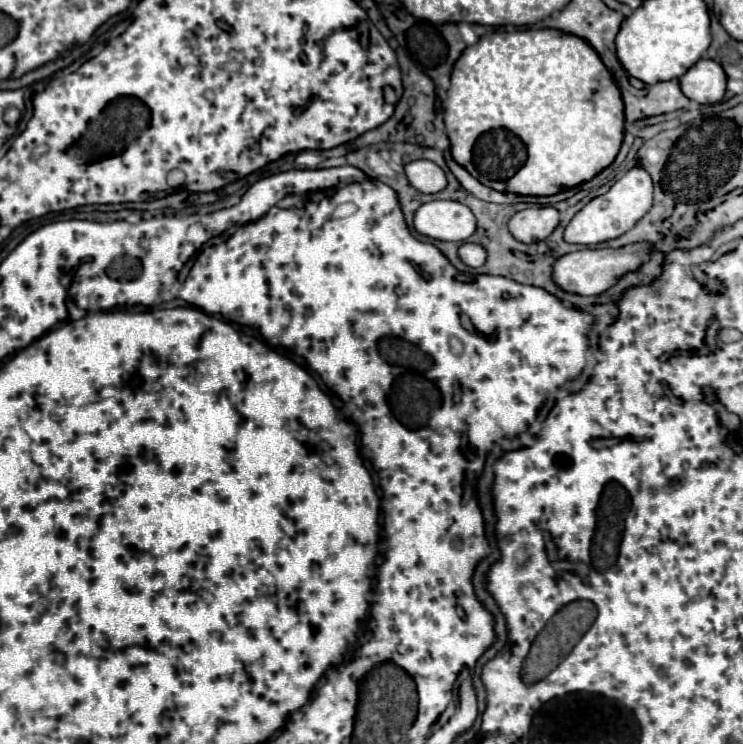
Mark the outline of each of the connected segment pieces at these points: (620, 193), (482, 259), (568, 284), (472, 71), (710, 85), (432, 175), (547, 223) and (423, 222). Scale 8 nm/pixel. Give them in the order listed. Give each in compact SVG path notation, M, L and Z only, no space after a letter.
M632 167L622 179L618 179L612 189L596 199L592 199L584 209L580 209L564 231L568 243L602 243L620 237L636 225L652 207L652 181L650 175L640 167Z
M464 243L458 249L458 255L470 267L482 267L486 263L486 251L482 249L482 245L476 245L476 243Z
M642 241L638 245L624 245L622 249L612 249L612 247L584 249L584 251L576 251L560 257L554 265L552 277L556 285L560 285L568 293L600 295L606 289L610 289L610 285L614 285L614 281L618 281L622 273L632 273L634 269L638 269L638 265L646 261L646 257L650 257L650 245L642 245Z
M516 29L516 31L494 31L484 37L476 45L464 49L464 59L460 59L452 71L452 83L448 89L448 109L444 105L444 123L446 133L452 143L452 157L458 165L462 165L472 177L476 177L482 185L496 191L510 191L516 195L554 195L562 189L576 187L580 183L590 181L602 169L606 169L618 155L620 143L624 139L624 103L620 97L617 83L614 83L610 71L604 67L598 53L580 37L570 33L562 33L558 29Z
M700 59L680 77L682 93L696 103L718 103L726 93L726 73L712 59Z
M426 159L412 161L404 167L404 171L410 185L420 193L440 193L442 189L446 189L444 171L432 161L426 161Z
M530 207L530 209L518 211L510 219L508 229L514 235L514 239L522 243L532 243L552 235L558 223L560 223L560 215L554 207L534 207L534 209Z
M430 201L416 211L414 227L430 239L466 241L476 229L476 217L458 201Z

